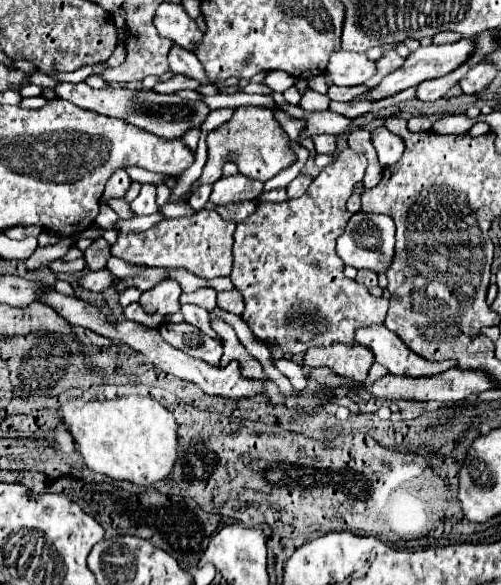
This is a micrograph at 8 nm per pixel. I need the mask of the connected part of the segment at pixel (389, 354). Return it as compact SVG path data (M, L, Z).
M370 326L368 330L358 330L356 338L358 338L358 344L372 350L378 364L386 366L396 376L422 378L422 376L434 376L458 366L454 360L430 362L426 358L420 358L396 334L392 334L384 326Z

